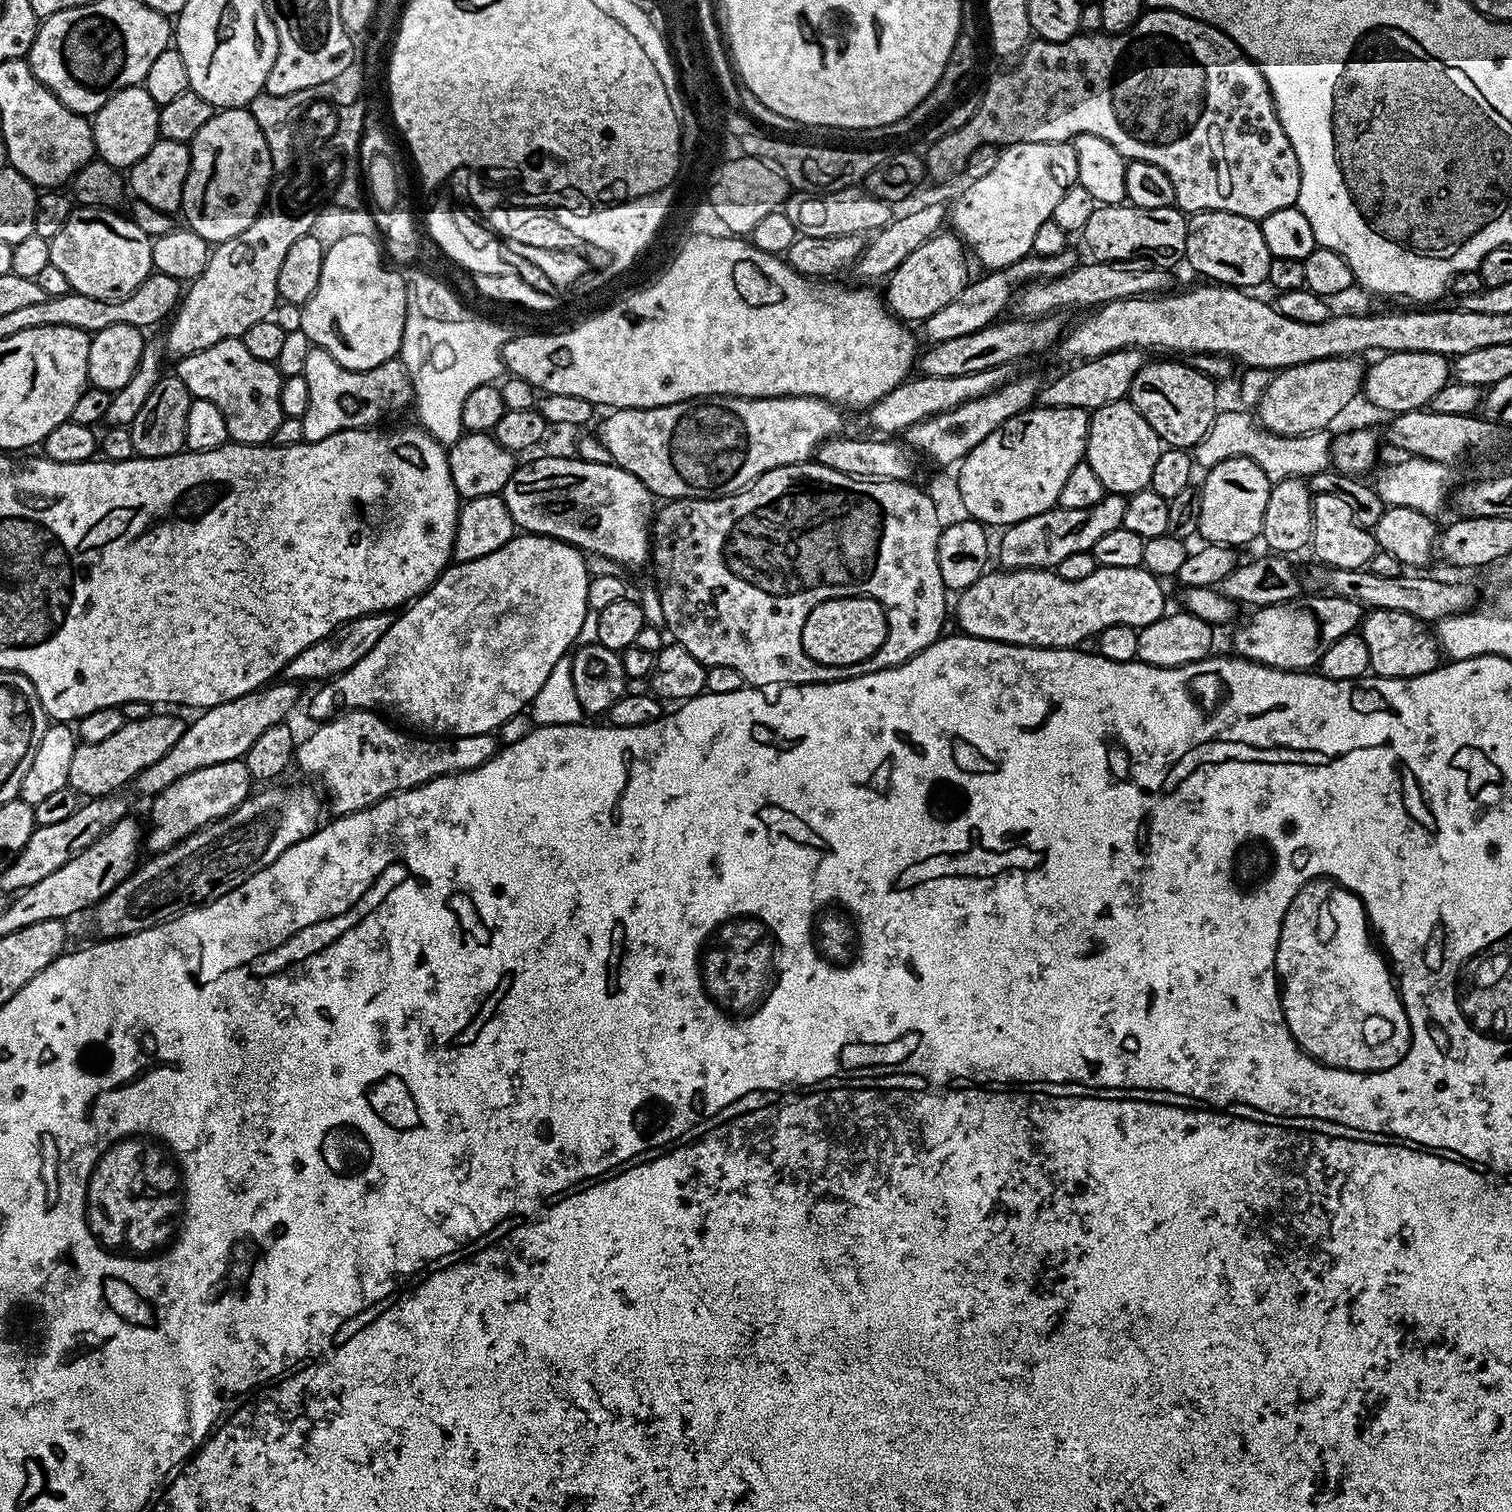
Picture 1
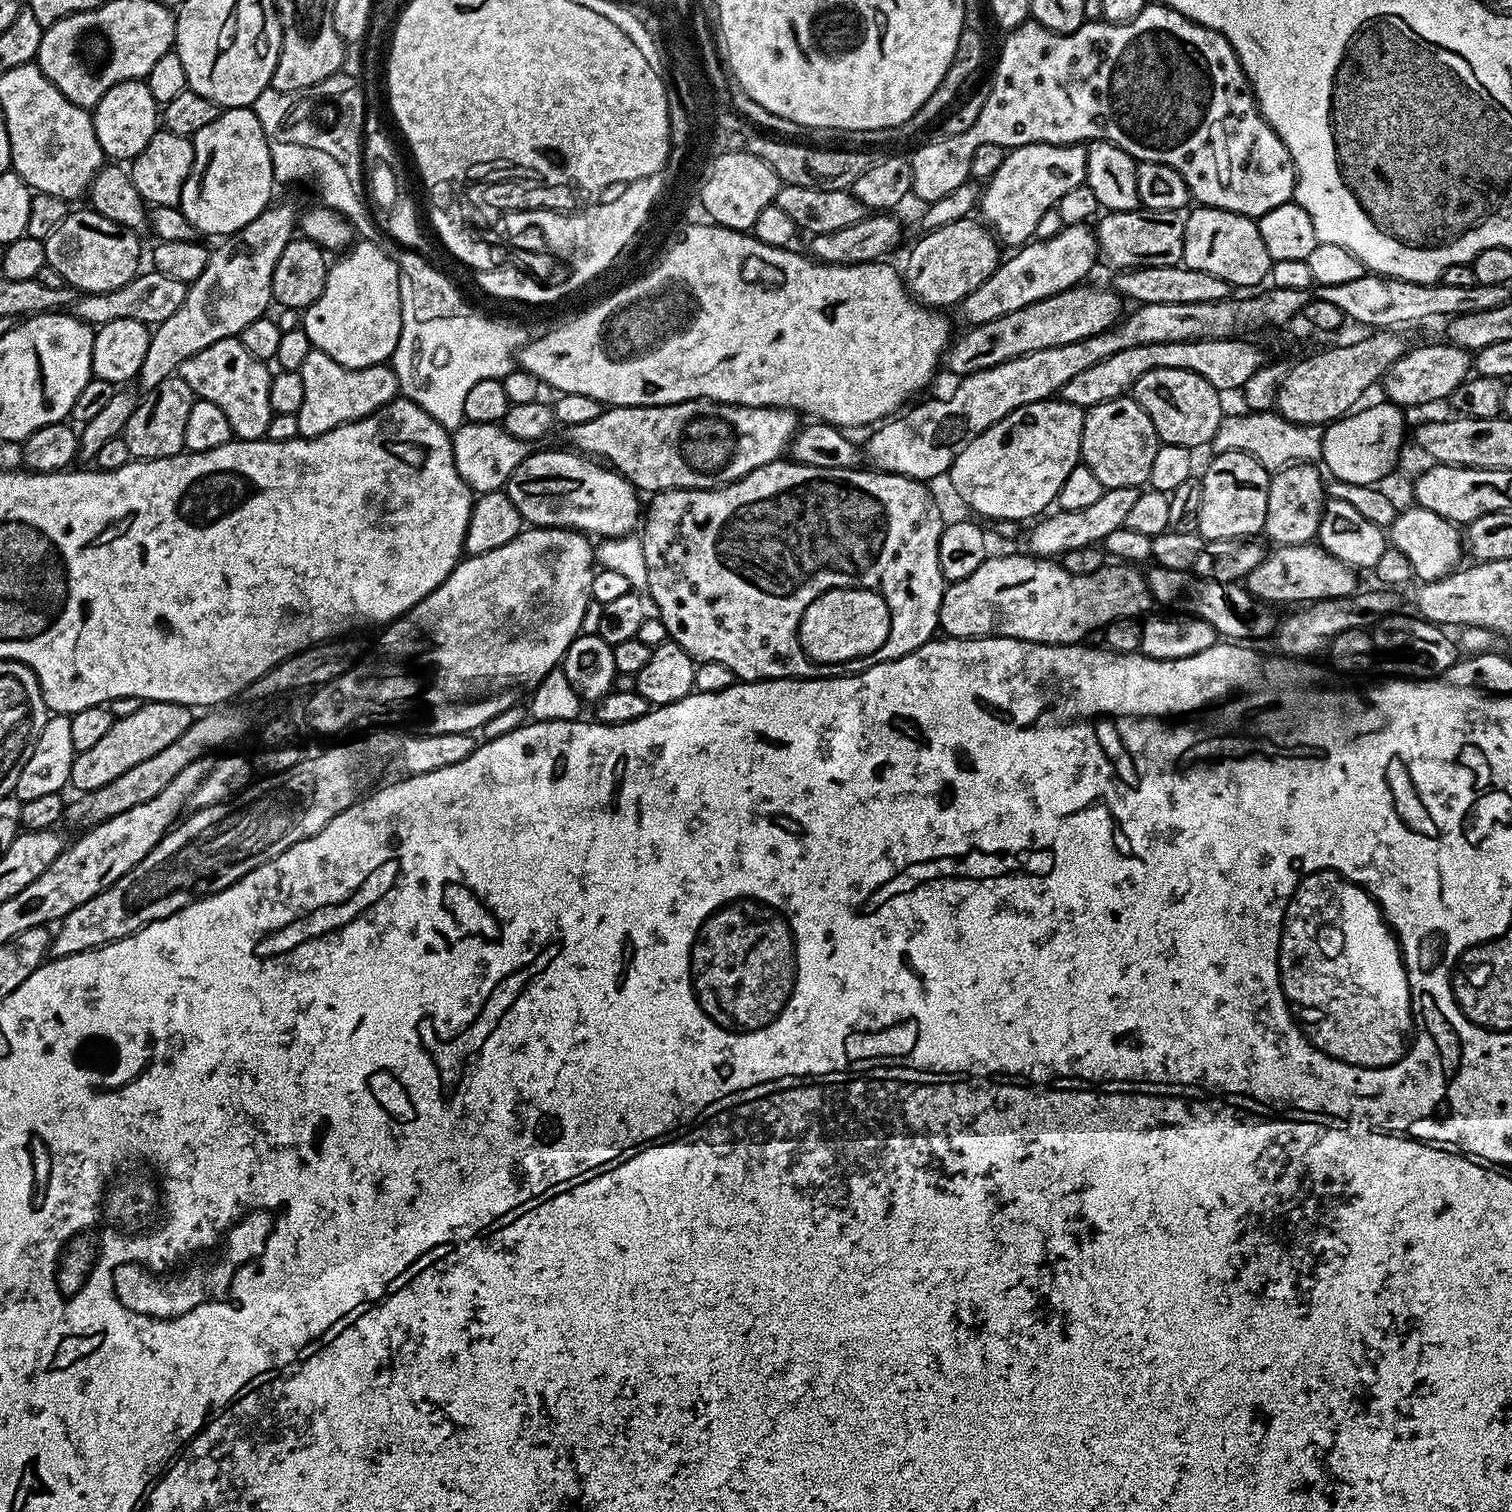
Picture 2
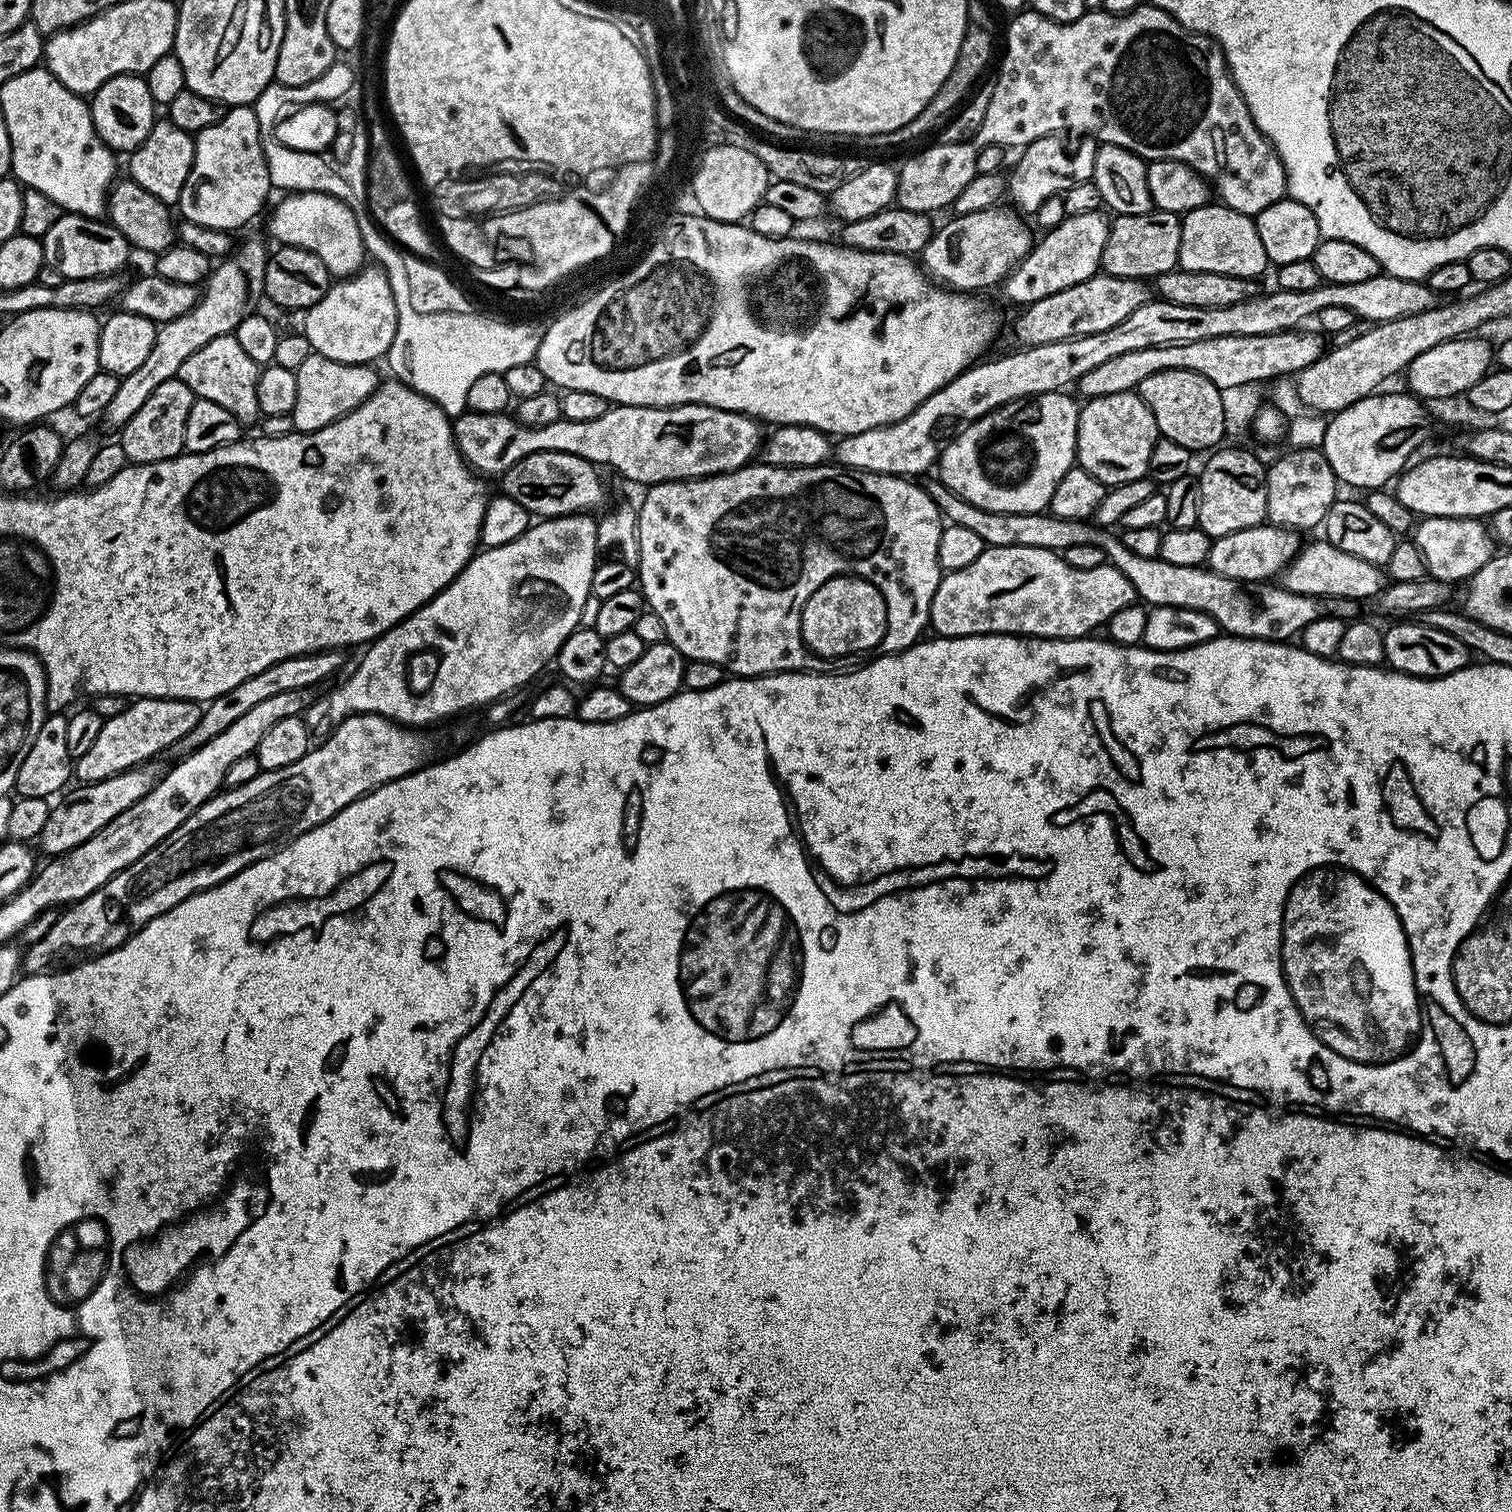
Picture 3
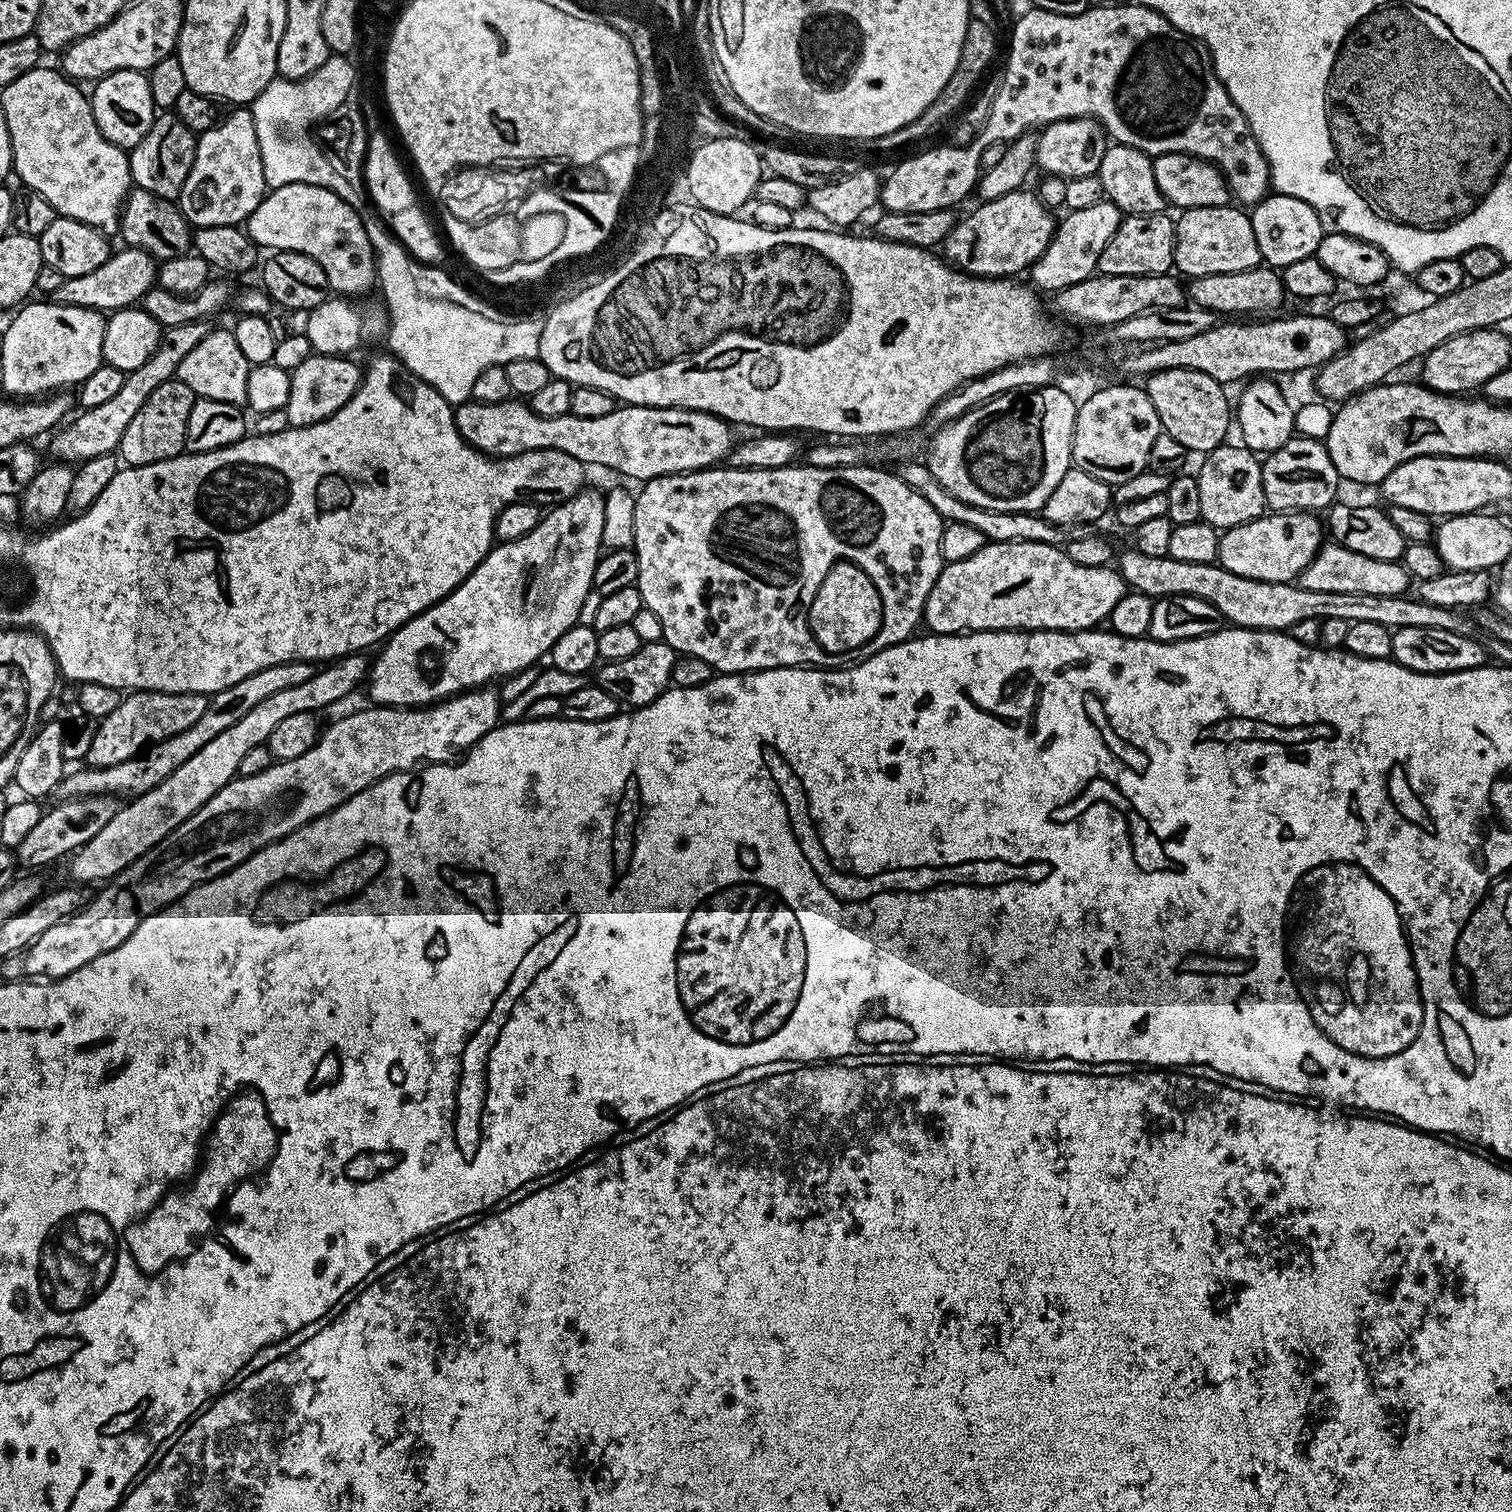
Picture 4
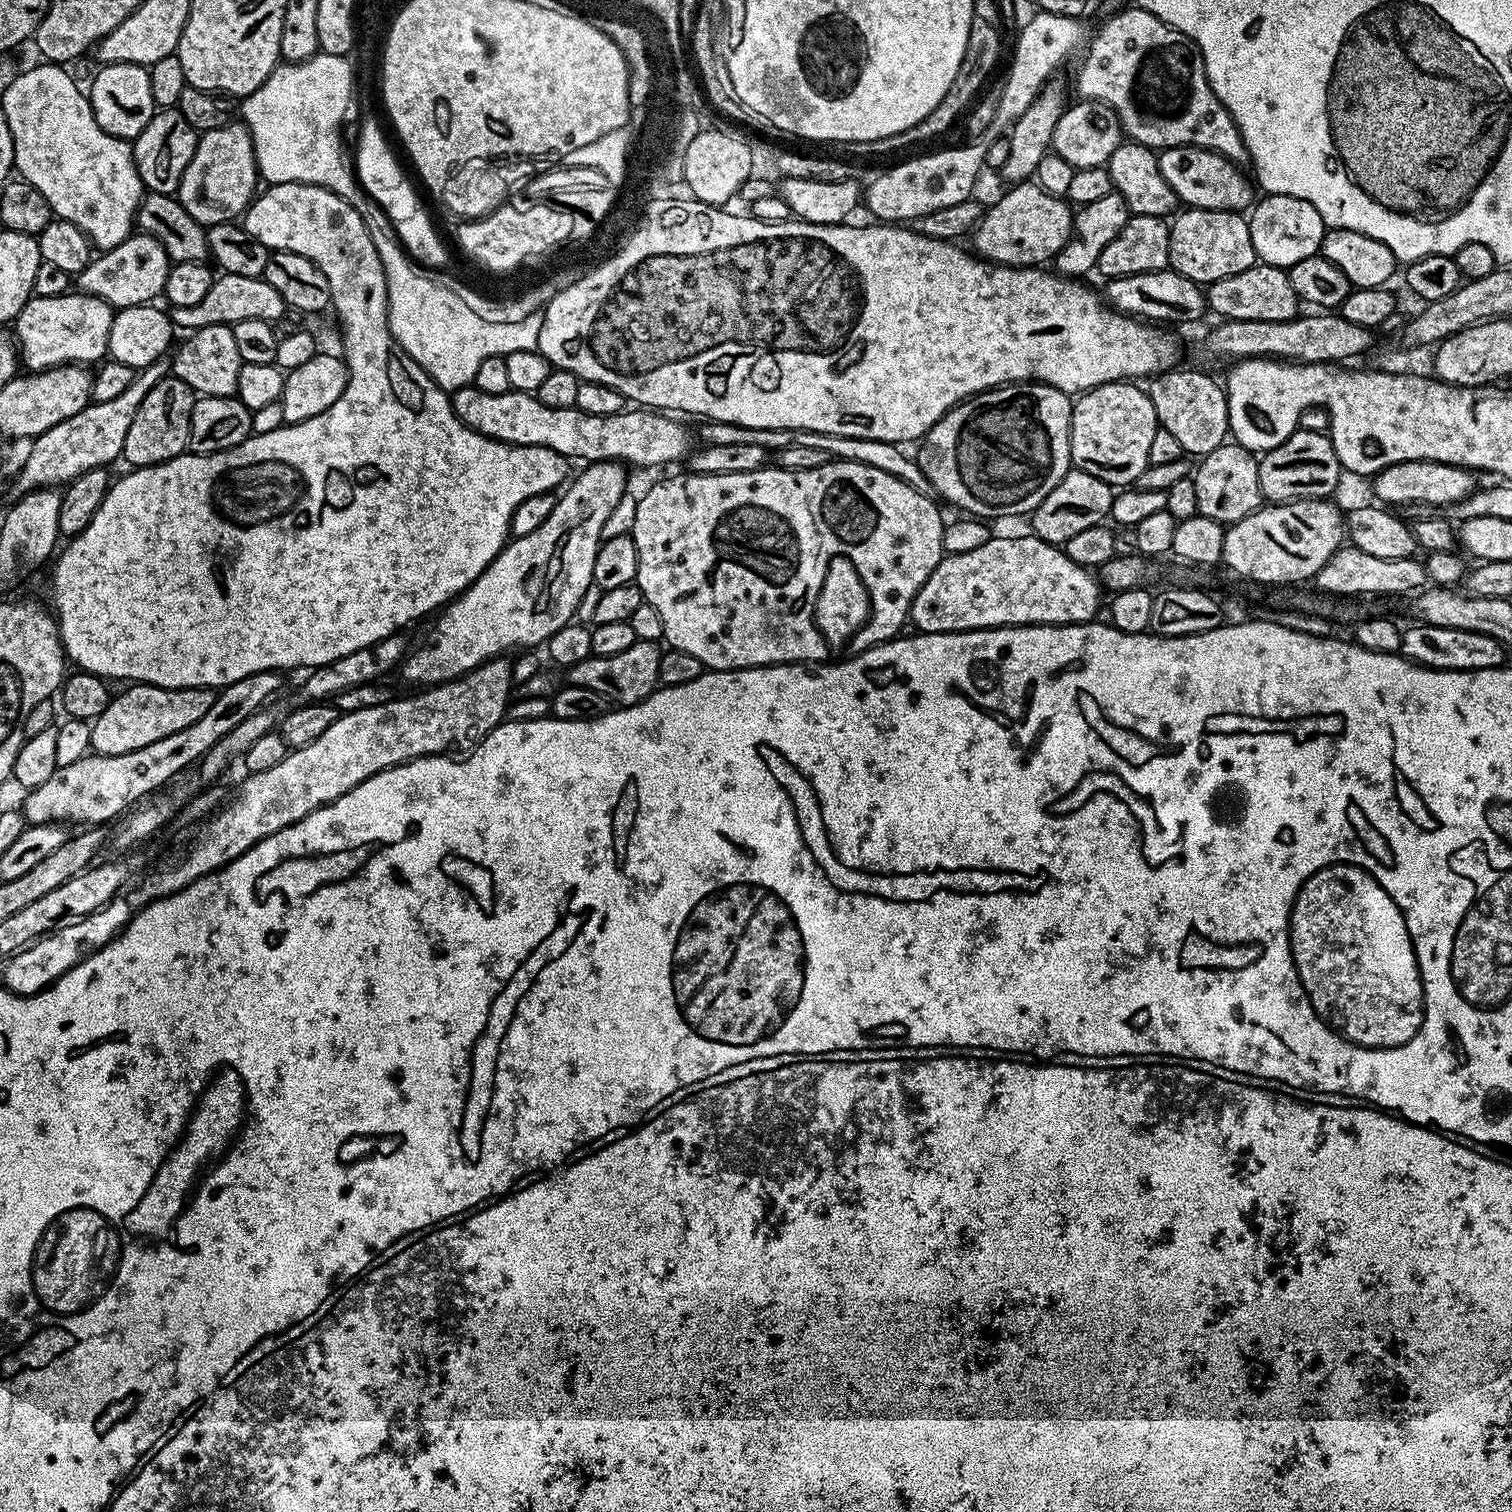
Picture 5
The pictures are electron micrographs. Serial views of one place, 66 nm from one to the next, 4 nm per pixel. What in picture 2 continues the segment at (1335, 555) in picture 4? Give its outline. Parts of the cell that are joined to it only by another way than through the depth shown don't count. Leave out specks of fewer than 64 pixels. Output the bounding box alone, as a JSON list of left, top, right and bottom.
[1242,543,1358,606]

